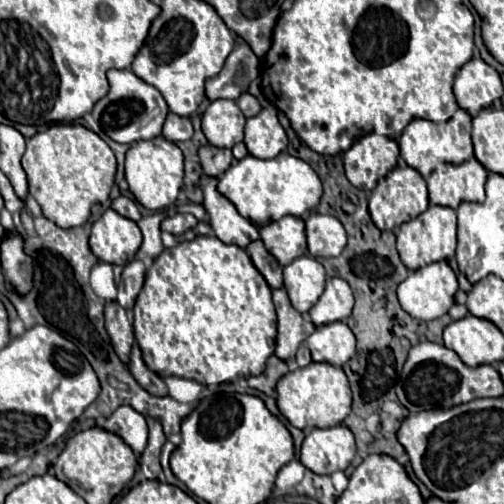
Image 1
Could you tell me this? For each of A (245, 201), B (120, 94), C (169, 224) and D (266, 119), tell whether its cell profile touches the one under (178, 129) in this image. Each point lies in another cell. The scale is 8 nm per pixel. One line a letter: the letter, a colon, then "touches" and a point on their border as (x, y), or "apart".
A: apart
B: touches (163, 123)
C: apart
D: apart

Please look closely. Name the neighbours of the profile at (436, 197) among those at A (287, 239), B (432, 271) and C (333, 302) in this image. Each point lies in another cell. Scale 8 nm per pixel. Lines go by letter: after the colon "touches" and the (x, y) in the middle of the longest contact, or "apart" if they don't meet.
A: apart
B: apart
C: apart

